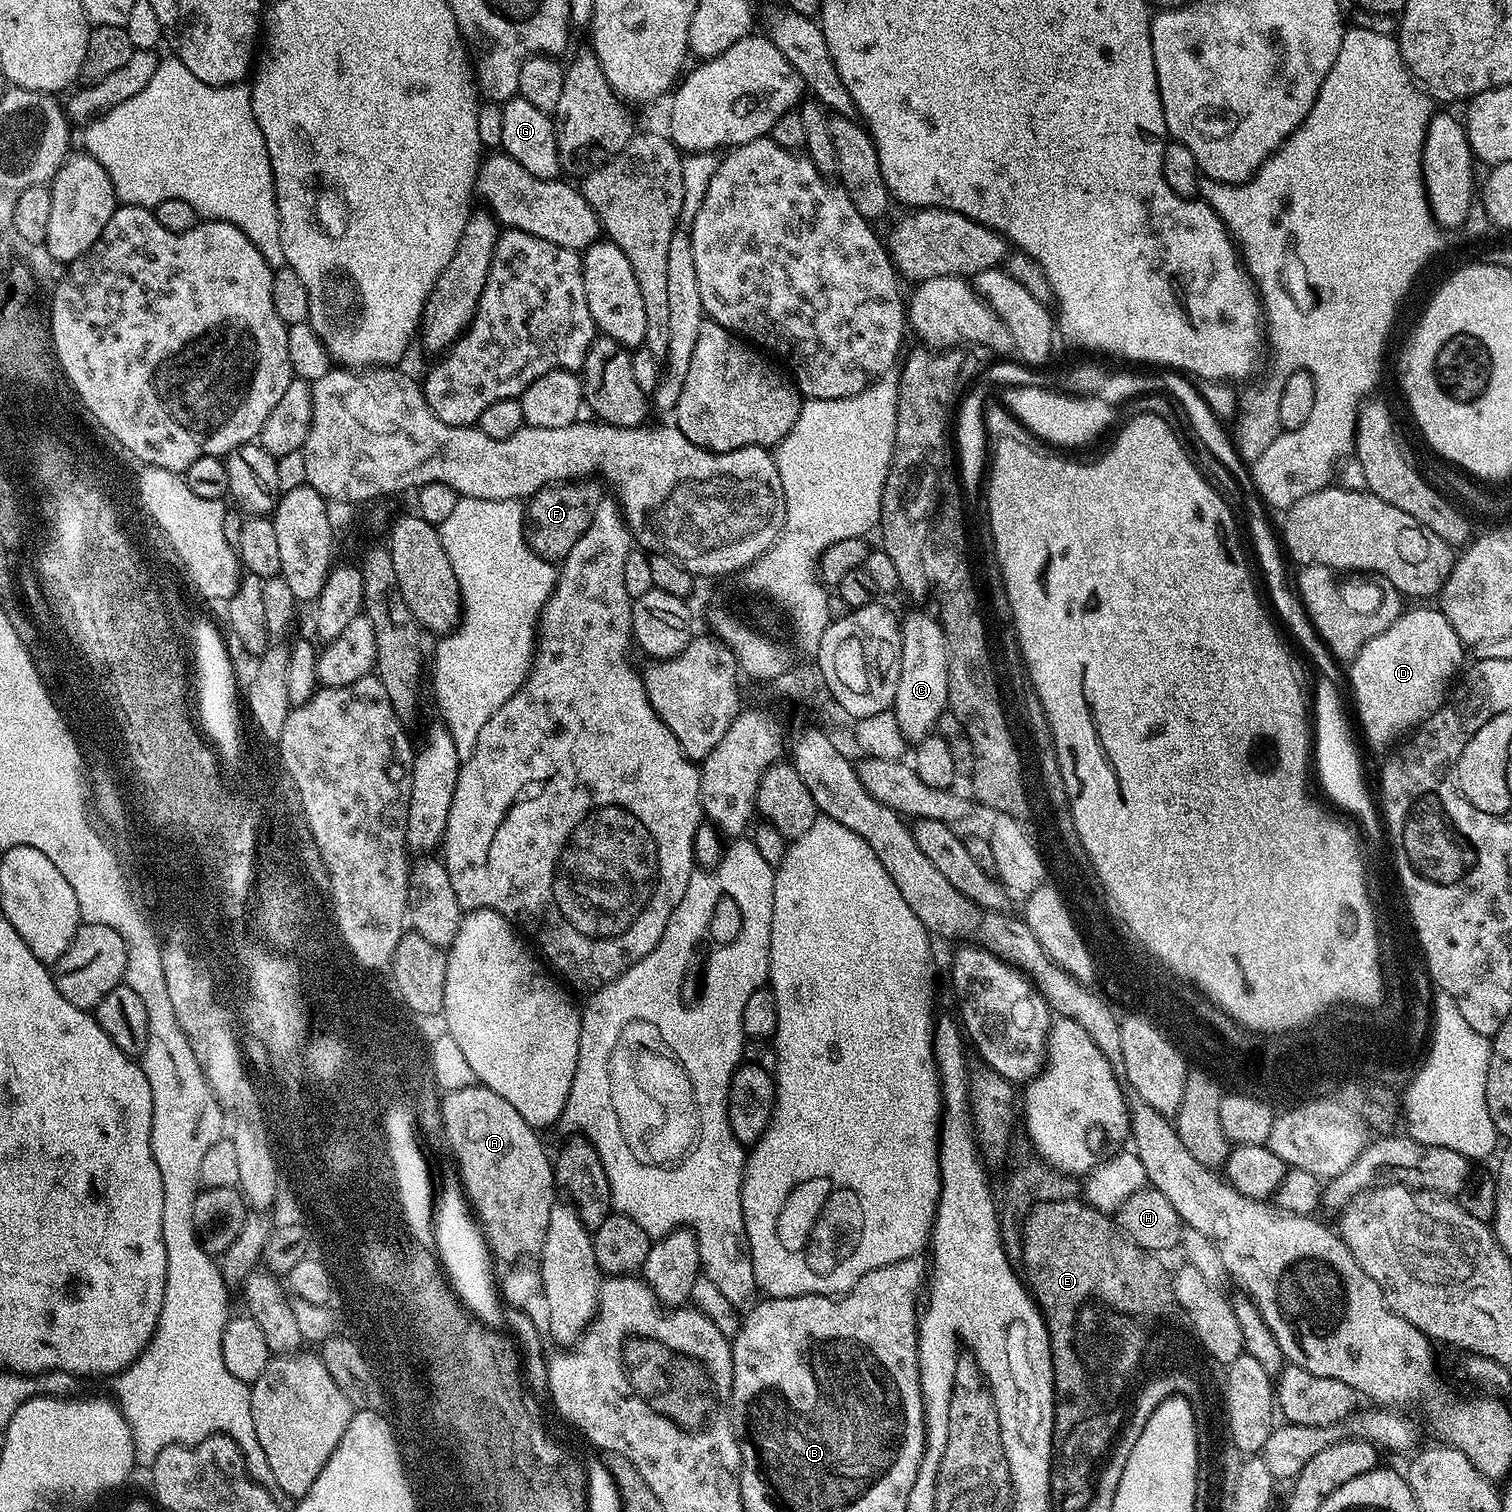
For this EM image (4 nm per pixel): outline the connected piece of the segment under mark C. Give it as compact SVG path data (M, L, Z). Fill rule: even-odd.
M908 612L900 620L900 669L898 686L892 699L891 711L896 715L898 730L902 730L904 740L919 742L939 725L940 715L948 706L950 690L950 670L948 669L948 643L944 637L944 628L939 619L928 612Z

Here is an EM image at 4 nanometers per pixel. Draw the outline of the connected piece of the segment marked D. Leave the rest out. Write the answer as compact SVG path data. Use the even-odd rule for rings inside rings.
M1439 607L1411 608L1401 612L1389 628L1382 630L1382 634L1370 638L1370 642L1362 646L1362 650L1350 664L1350 684L1352 680L1352 692L1356 695L1356 712L1360 715L1365 738L1376 748L1384 748L1392 743L1395 745L1401 737L1423 724L1425 718L1444 703L1450 685L1457 679L1465 663L1466 646Z

